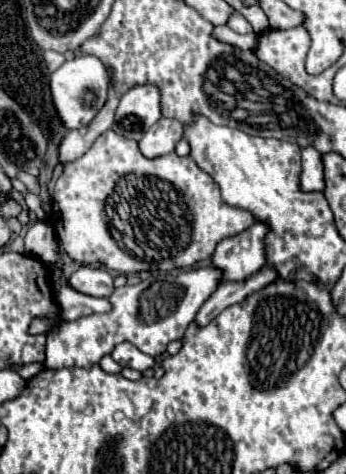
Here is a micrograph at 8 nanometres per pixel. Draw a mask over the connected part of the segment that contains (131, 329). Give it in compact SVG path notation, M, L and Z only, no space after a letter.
M201 267L181 271L177 275L151 277L151 283L147 277L133 287L125 285L121 289L115 289L109 297L109 313L95 313L75 321L61 321L61 325L47 335L45 367L89 367L99 363L103 355L109 355L113 347L117 347L123 341L133 343L139 351L151 357L159 357L165 353L171 341L183 339L185 327L189 327L189 323L195 319L197 311L217 289L219 281L221 273L217 269Z

